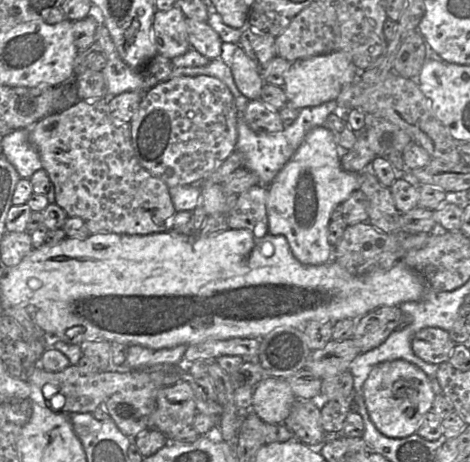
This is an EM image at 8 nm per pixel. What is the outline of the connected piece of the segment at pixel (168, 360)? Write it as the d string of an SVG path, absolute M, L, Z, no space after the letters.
M139 345L128 347L124 364L130 370L149 368L158 364L179 364L188 345L177 345L172 348L151 349Z

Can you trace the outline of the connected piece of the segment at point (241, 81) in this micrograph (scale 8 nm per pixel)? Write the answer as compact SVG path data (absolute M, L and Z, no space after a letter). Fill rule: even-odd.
M239 45L230 48L228 64L239 91L249 100L259 99L265 81L255 63Z

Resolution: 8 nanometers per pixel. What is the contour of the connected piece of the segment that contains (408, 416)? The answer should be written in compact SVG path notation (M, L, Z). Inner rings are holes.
M405 360L383 362L369 373L362 387L369 417L375 427L389 438L415 434L426 413L432 410L436 394L421 368Z

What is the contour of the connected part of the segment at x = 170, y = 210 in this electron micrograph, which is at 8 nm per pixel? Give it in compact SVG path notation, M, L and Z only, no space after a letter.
M107 99L78 100L74 105L51 113L24 129L29 130L29 140L40 156L42 169L55 187L55 203L69 217L83 219L90 234L148 235L172 229L176 210L169 187L139 163L132 145L131 124L110 117Z

